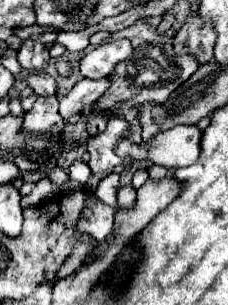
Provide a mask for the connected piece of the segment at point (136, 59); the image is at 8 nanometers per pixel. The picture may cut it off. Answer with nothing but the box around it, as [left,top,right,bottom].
[98,22,198,142]

